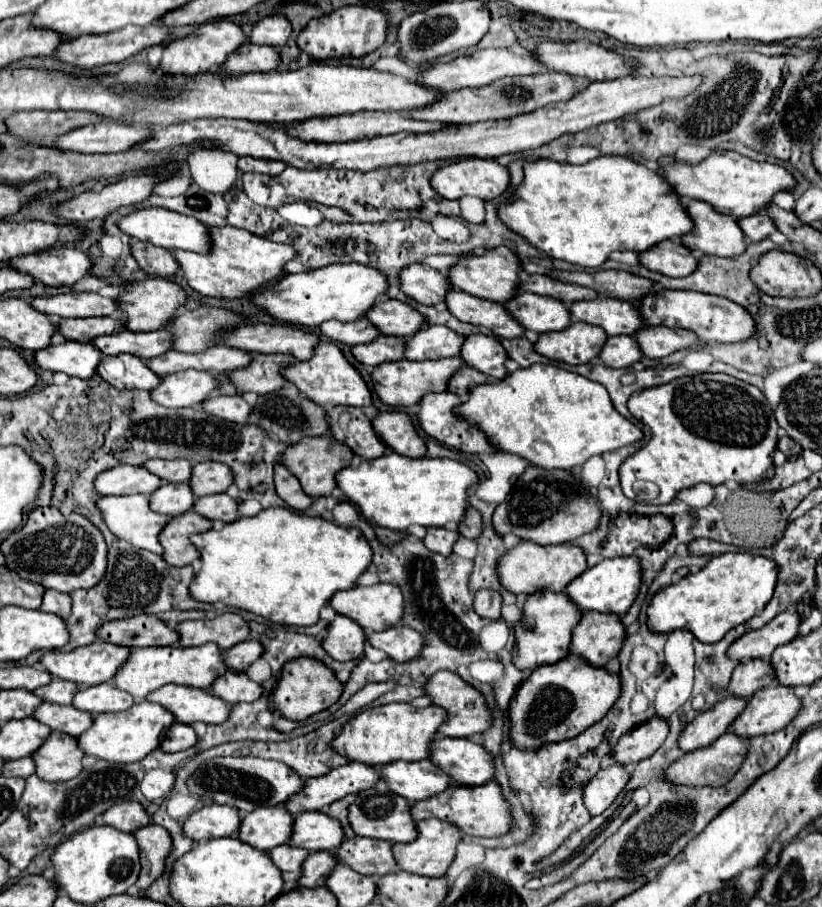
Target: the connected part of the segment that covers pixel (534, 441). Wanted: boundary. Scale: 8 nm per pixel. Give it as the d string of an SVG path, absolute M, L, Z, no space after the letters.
M533 364L507 374L493 384L481 384L469 392L469 400L455 408L459 418L481 426L489 442L507 454L517 454L537 468L569 470L587 458L629 446L643 438L643 432L619 416L607 390L579 374L551 364Z

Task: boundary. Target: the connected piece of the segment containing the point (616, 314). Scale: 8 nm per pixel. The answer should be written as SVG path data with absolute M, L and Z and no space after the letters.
M599 296L591 302L589 300L573 302L569 306L569 312L573 320L601 326L609 336L615 334L633 336L641 326L645 326L637 308L633 308L631 302L623 302L617 298Z

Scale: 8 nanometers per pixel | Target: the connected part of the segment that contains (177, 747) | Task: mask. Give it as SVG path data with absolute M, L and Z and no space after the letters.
M173 722L171 728L165 732L159 748L163 752L181 752L181 750L195 746L195 742L197 742L197 734L191 726L185 726L181 722Z

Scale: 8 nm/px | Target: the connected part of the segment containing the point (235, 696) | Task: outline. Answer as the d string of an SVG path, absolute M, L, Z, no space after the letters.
M225 672L223 676L219 676L211 688L207 690L209 694L225 700L229 706L239 704L239 702L253 702L261 696L261 686L253 680L249 680L247 674L243 672Z

